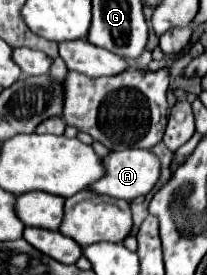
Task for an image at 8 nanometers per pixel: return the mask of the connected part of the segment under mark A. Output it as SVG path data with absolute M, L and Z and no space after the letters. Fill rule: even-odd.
M125 149L111 151L103 157L105 175L89 185L89 191L119 199L135 199L147 195L159 179L159 159L151 151Z

